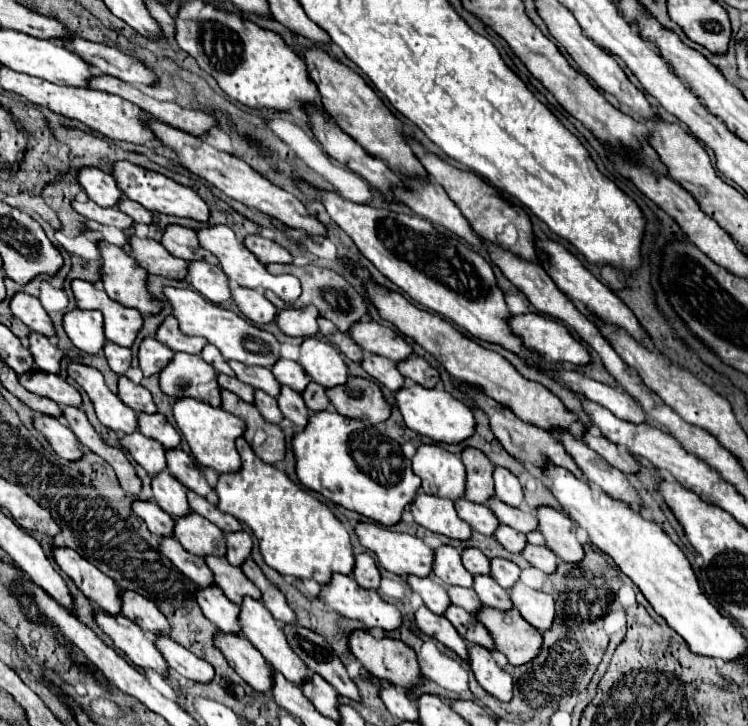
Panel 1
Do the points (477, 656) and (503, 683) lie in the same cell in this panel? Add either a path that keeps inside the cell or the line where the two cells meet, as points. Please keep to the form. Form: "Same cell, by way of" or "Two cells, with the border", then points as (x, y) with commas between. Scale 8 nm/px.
Same cell, by way of (495, 674)

